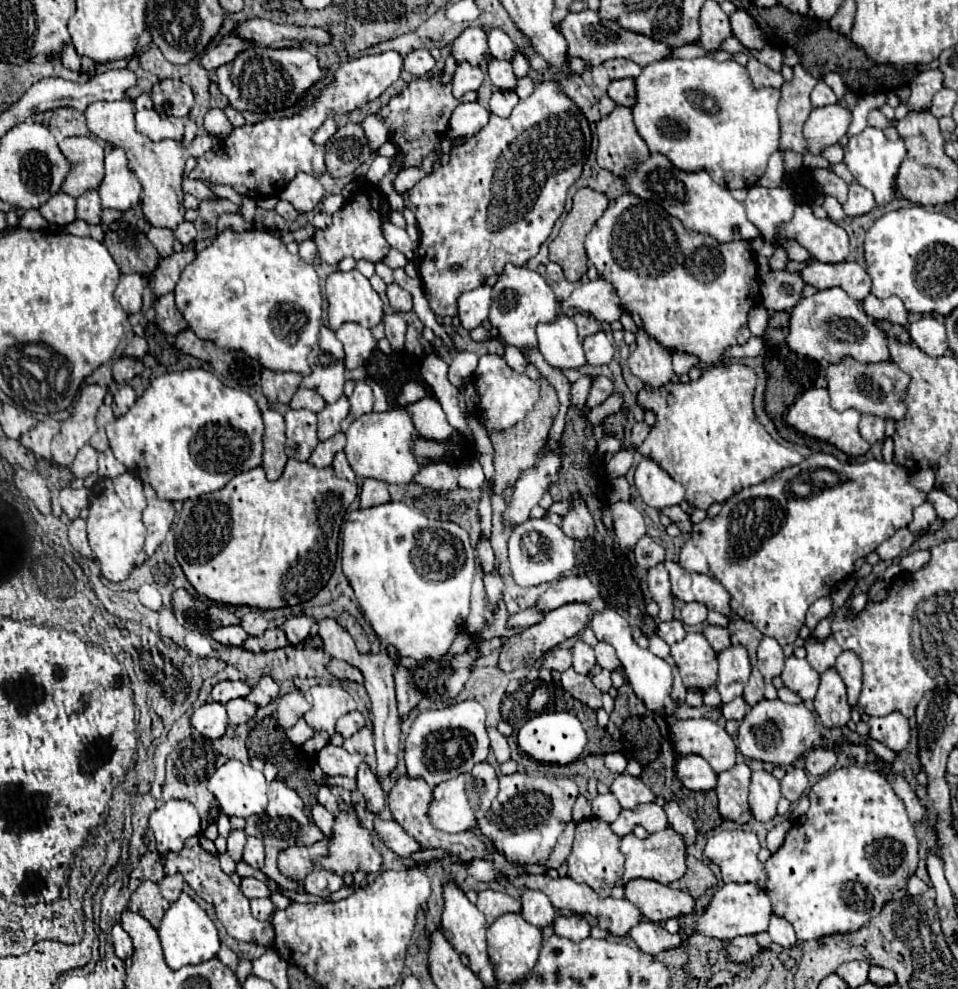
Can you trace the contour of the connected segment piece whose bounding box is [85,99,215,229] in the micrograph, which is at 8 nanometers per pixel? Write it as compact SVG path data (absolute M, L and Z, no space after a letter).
M123 99L123 101L115 101L115 103L95 101L87 107L85 117L87 117L87 125L93 135L97 135L99 139L103 139L115 147L125 149L127 159L129 159L129 169L135 173L135 177L139 179L139 183L143 187L141 207L143 207L147 221L153 227L177 229L177 225L183 221L183 215L185 215L183 191L181 191L181 177L183 177L185 161L189 157L203 155L207 149L211 149L211 145L215 143L215 137L199 135L199 137L195 137L195 143L191 145L191 149L183 149L177 141L171 141L171 139L163 139L163 141L155 143L155 141L143 137L141 133L137 135L135 123L133 123L133 113L135 113L135 107L133 107L131 99Z

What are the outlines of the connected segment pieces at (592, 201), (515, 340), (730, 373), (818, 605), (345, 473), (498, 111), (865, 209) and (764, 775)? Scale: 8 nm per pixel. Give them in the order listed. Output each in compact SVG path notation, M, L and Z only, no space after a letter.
M583 187L575 193L573 197L573 209L569 211L569 215L565 217L559 235L549 243L549 259L559 263L563 267L563 273L569 281L581 281L583 275L587 273L587 253L585 253L585 237L591 231L591 227L595 225L595 221L603 215L603 211L607 209L609 199L605 193L597 193L591 187Z
M507 263L505 271L499 275L499 281L493 287L491 297L493 303L489 311L489 321L493 323L493 327L499 329L499 337L503 339L503 343L515 345L519 349L537 347L535 325L543 321L553 321L559 315L559 301L547 281L527 267L515 267Z
M721 363L703 371L697 381L689 383L665 383L659 389L645 385L637 393L637 403L645 411L653 411L657 421L649 437L639 447L639 453L653 459L665 473L685 487L685 499L697 509L709 509L713 503L725 503L729 497L739 493L743 487L757 485L785 467L797 465L803 457L797 453L795 445L787 447L775 441L765 427L757 421L753 411L753 393L757 385L757 373L743 363Z
M821 597L821 599L815 601L815 605L811 605L811 609L807 611L807 621L805 621L805 625L813 631L821 619L829 617L831 609L833 609L831 597Z
M339 451L339 453L335 455L335 459L333 459L333 469L335 469L337 477L341 477L341 479L349 479L349 481L355 481L355 473L351 471L351 467L349 467L349 463L347 463L343 451Z
M497 91L497 93L493 93L493 97L489 101L489 109L497 117L509 117L517 103L519 103L519 97L515 91Z
M857 181L849 187L849 199L847 203L843 205L845 213L851 215L851 217L859 217L859 215L865 215L869 213L871 209L875 207L875 199L873 199L873 193L865 187L861 187Z
M753 771L751 787L749 787L749 801L751 813L757 821L771 821L777 815L777 801L781 799L779 781L773 777L771 771Z

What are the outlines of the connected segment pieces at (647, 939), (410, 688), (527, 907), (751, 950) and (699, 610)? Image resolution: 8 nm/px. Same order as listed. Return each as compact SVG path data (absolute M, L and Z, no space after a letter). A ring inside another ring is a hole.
M641 921L635 929L631 929L631 939L641 951L649 951L651 955L659 955L665 949L673 949L683 941L679 933L667 933L661 925L651 921Z
M397 665L395 667L395 689L397 689L397 703L399 703L399 715L405 717L423 697L423 693L415 687L413 675L407 667Z
M525 889L521 895L521 907L521 915L537 927L547 927L555 921L555 907L541 891Z
M755 935L735 937L735 939L731 939L731 941L725 943L725 957L729 961L739 963L739 965L753 961L755 957L759 957L761 951L763 951L763 947L757 943Z
M685 603L683 605L683 611L681 611L681 621L685 625L691 625L691 627L697 627L701 625L703 621L707 621L707 607L703 603Z

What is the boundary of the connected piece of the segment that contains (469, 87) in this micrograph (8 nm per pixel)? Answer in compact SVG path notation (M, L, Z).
M459 63L453 77L453 97L461 99L469 91L477 91L483 83L483 71L469 63Z

